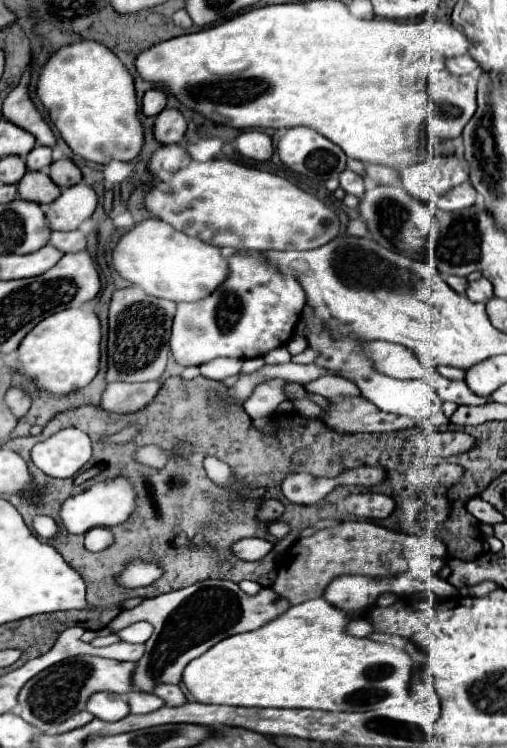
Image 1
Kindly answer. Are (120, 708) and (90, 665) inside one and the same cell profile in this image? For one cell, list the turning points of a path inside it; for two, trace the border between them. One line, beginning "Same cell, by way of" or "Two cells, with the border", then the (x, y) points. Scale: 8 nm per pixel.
Two cells, with the border (85, 709), (88, 699), (98, 691), (116, 692), (125, 695)

